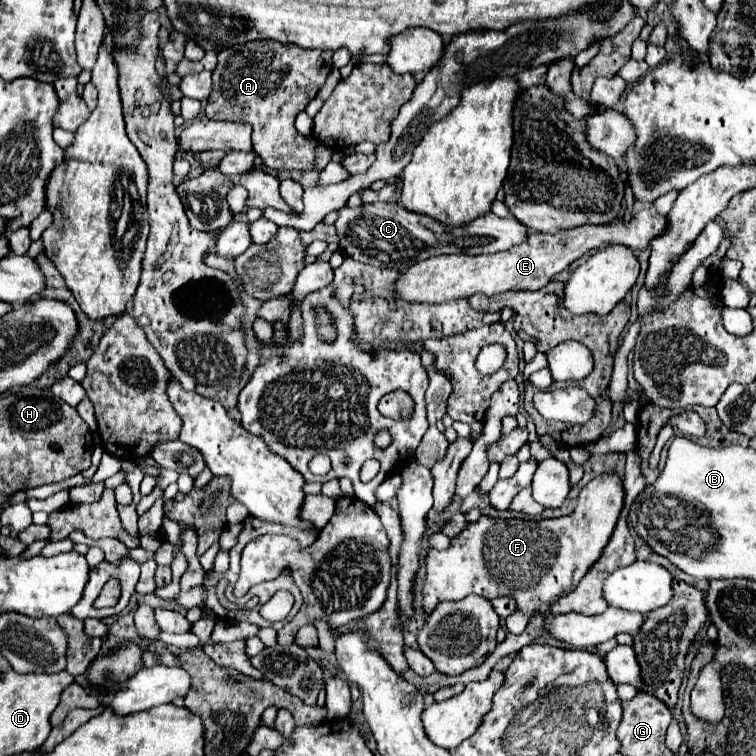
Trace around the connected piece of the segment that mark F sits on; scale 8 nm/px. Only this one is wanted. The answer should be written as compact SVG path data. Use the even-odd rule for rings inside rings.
M604 472L590 480L586 488L582 488L578 496L578 506L570 516L552 518L552 520L494 520L488 516L480 516L476 524L468 524L464 532L452 540L448 550L430 550L426 558L426 584L424 584L424 610L430 614L438 602L442 600L460 600L468 594L478 594L484 598L512 596L518 604L516 614L508 616L506 628L510 634L522 634L526 628L530 614L548 612L552 602L556 602L562 594L568 594L578 586L586 570L598 560L604 546L608 544L614 526L620 518L620 510L624 506L624 490L622 478L616 472Z

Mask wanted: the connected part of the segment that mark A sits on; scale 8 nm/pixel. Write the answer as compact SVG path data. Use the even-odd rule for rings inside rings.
M254 40L226 48L218 54L218 66L212 72L212 94L206 104L206 116L210 120L250 124L254 150L268 168L312 170L316 142L300 136L294 120L318 94L330 70L330 50L304 50L276 40Z

